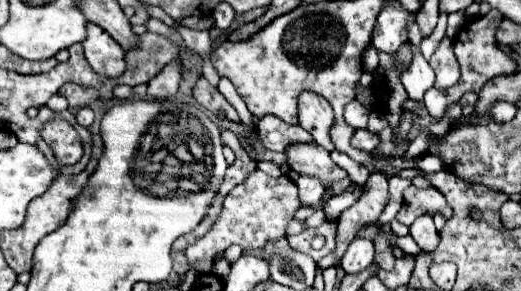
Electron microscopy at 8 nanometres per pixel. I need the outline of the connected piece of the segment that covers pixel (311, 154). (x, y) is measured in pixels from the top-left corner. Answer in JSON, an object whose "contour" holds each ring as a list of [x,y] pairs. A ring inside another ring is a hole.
{"contour":[[[293,144],[287,150],[287,162],[299,174],[321,180],[327,192],[323,202],[329,200],[331,184],[347,178],[347,172],[329,158],[329,152],[325,148],[319,148],[317,144]]]}

